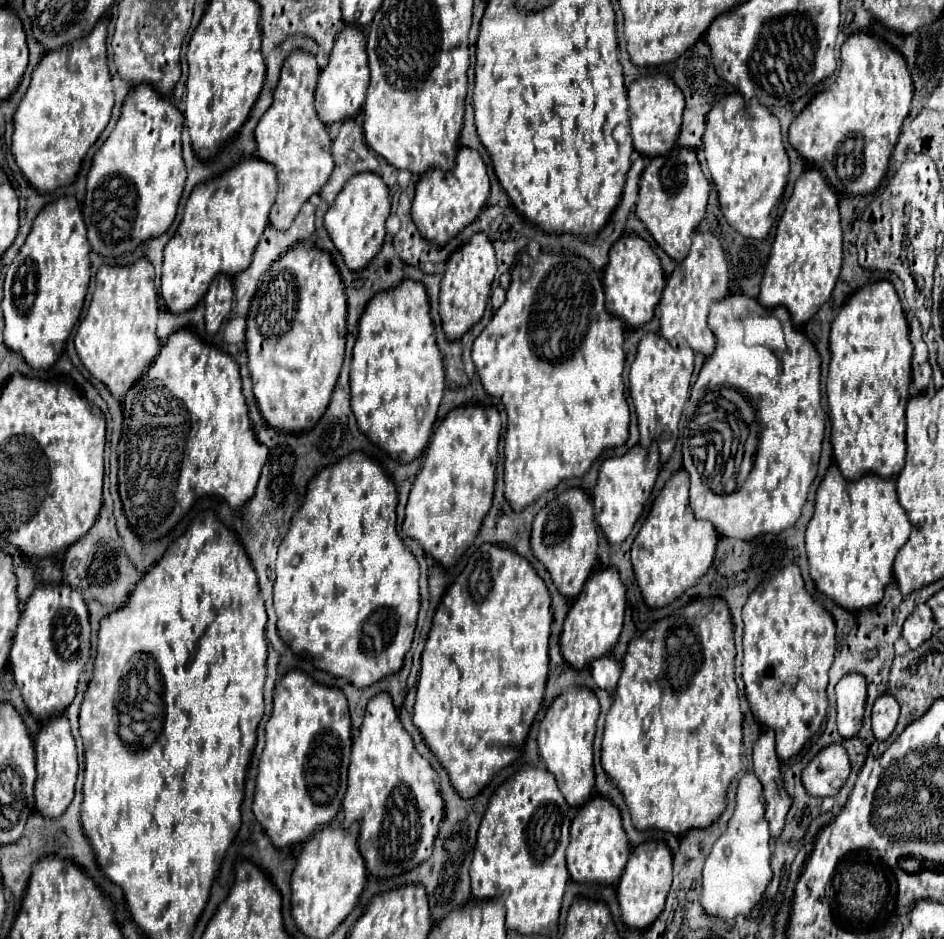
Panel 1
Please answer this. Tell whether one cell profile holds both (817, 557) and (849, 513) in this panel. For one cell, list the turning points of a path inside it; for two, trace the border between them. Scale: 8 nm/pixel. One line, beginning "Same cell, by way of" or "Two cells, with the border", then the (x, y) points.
Same cell, by way of (823, 566), (842, 517)

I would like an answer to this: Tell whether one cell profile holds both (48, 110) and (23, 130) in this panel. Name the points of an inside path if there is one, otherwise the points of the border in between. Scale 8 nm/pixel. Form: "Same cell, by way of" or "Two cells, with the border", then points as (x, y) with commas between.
Same cell, by way of (35, 117)

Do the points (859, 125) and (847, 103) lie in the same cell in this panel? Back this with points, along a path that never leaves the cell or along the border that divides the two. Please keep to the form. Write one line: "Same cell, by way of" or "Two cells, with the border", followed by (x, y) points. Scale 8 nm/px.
Same cell, by way of (855, 113)

